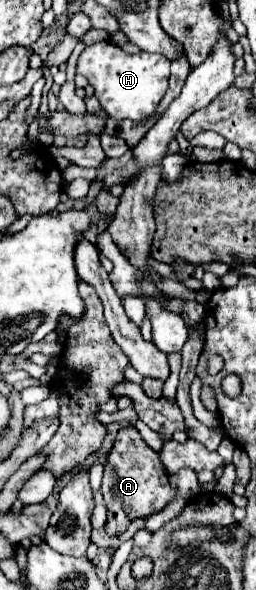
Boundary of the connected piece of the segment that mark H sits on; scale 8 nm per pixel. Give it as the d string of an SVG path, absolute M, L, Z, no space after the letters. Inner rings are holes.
M96 43L82 51L76 73L84 75L96 89L96 99L112 119L142 121L154 113L168 89L170 61L156 53L140 51L136 55L128 55L112 43Z

